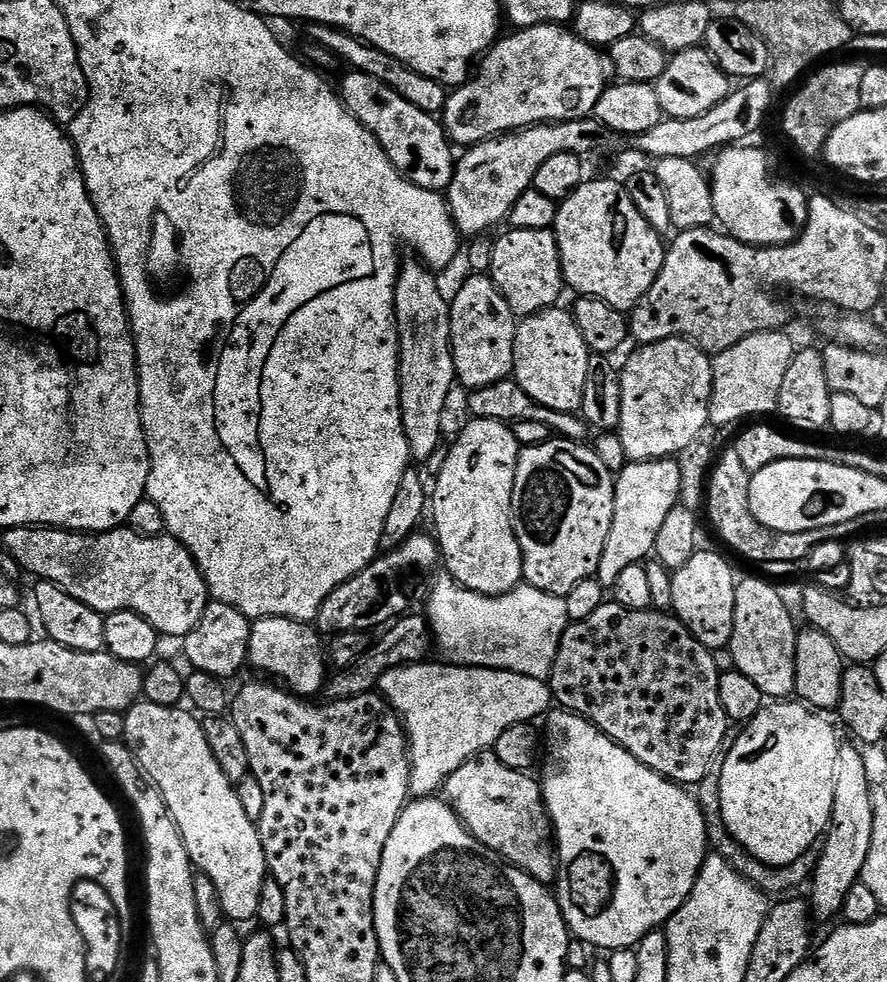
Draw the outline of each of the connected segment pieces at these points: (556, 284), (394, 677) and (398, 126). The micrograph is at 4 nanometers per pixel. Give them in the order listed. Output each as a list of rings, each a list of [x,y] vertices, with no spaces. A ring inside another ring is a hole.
[[[512,228],[505,236],[495,238],[490,275],[518,318],[557,307],[561,303],[560,295],[566,292],[566,285],[555,231],[552,228]]]
[[[447,662],[416,663],[409,667],[391,669],[381,678],[378,688],[385,700],[392,705],[396,715],[404,722],[404,731],[408,733],[408,758],[412,762],[411,795],[416,798],[428,798],[443,789],[444,781],[454,774],[470,758],[491,749],[498,737],[510,726],[536,722],[553,707],[551,687],[538,678],[523,677],[493,668],[460,668]]]
[[[348,70],[345,73],[344,81],[338,84],[340,99],[346,110],[350,110],[350,114],[378,138],[382,150],[386,150],[386,158],[390,158],[394,167],[422,190],[443,193],[449,188],[456,173],[458,156],[452,153],[454,145],[448,139],[443,123],[433,113],[410,106],[410,102],[386,82],[365,72]]]

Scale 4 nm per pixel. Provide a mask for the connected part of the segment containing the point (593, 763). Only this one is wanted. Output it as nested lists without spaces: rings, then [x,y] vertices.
[[[552,710],[547,713],[548,732],[546,728],[546,755],[542,760],[544,776],[542,787],[544,789],[544,805],[548,807],[548,817],[552,820],[552,830],[556,842],[556,855],[558,857],[558,879],[554,885],[554,895],[560,902],[560,913],[568,923],[568,931],[577,941],[596,948],[635,949],[646,934],[663,929],[668,919],[688,901],[688,895],[694,890],[694,882],[704,865],[705,856],[709,855],[708,827],[700,809],[701,801],[695,795],[691,796],[687,787],[667,780],[662,774],[650,770],[650,766],[642,766],[634,754],[618,746],[602,730],[598,730],[589,722],[572,712]]]

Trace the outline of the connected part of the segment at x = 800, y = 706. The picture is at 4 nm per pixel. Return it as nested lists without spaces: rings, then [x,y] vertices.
[[[803,702],[792,703],[769,703],[753,720],[739,729],[734,746],[726,758],[726,766],[722,766],[718,793],[722,818],[733,838],[754,858],[781,870],[796,860],[805,859],[811,853],[808,851],[812,847],[815,849],[821,837],[829,831],[838,750],[842,743],[841,737],[836,737],[835,723],[832,725],[828,718]]]

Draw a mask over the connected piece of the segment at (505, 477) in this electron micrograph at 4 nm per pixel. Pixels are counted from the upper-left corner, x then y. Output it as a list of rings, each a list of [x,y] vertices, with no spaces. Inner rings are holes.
[[[472,418],[464,430],[451,441],[448,448],[448,457],[445,465],[442,466],[440,473],[434,478],[434,484],[430,492],[430,520],[436,523],[434,530],[435,539],[439,543],[439,553],[442,557],[443,567],[446,569],[447,575],[453,576],[463,588],[468,588],[472,592],[477,592],[483,596],[501,596],[510,590],[522,584],[524,580],[524,551],[518,546],[516,541],[516,531],[512,528],[512,495],[514,494],[514,474],[518,466],[518,458],[520,457],[521,444],[516,441],[511,427],[497,420],[478,420]]]

